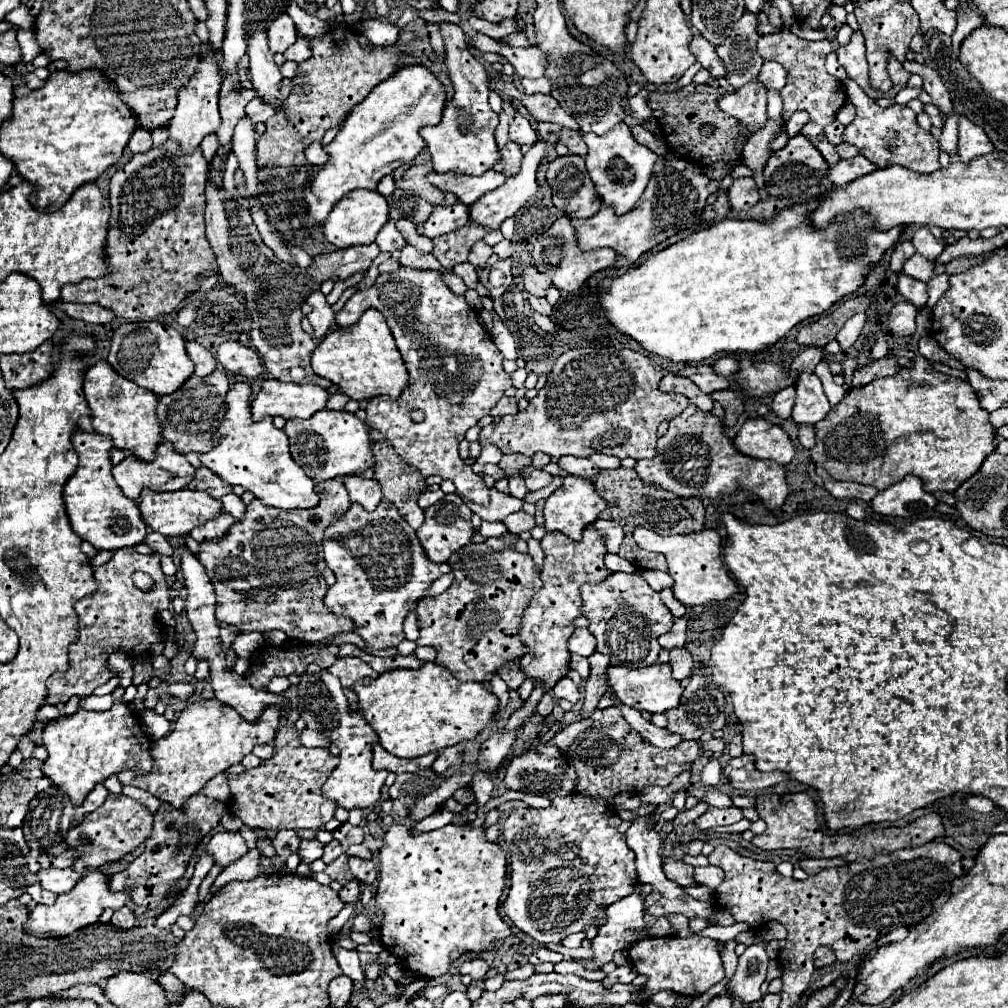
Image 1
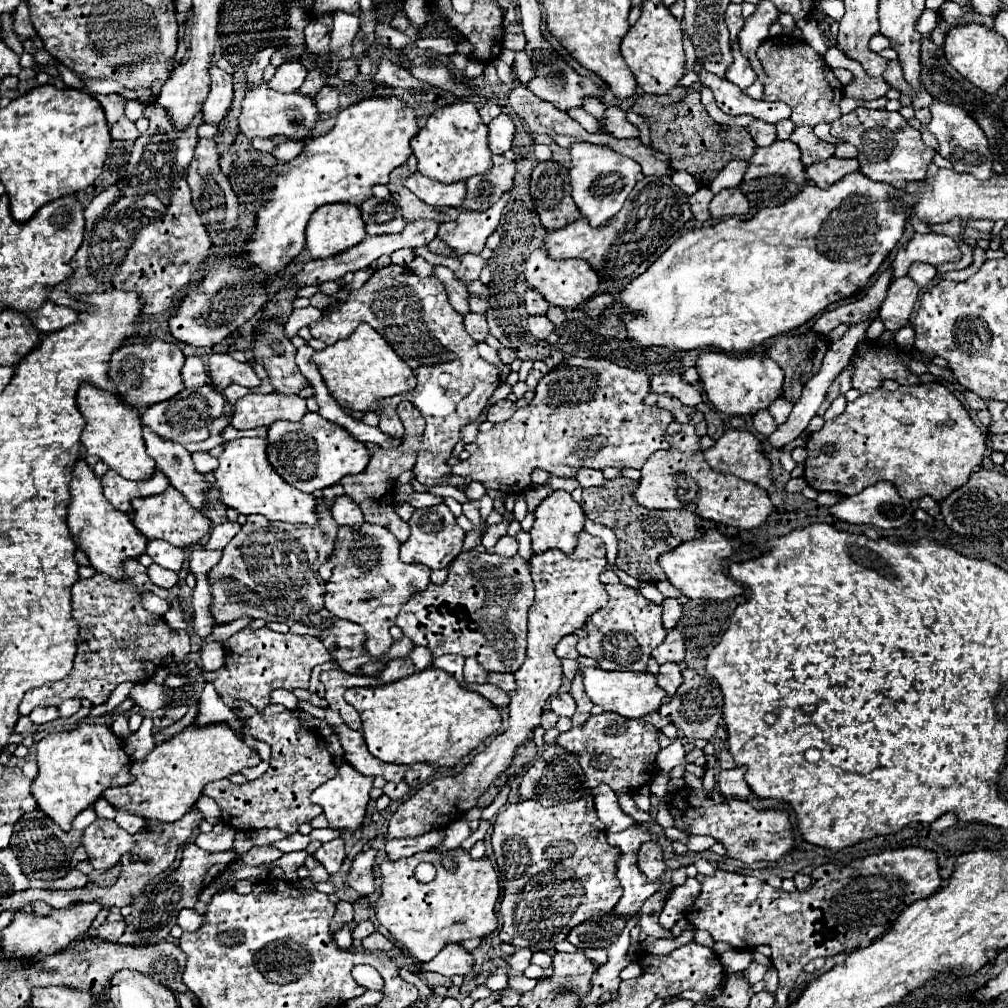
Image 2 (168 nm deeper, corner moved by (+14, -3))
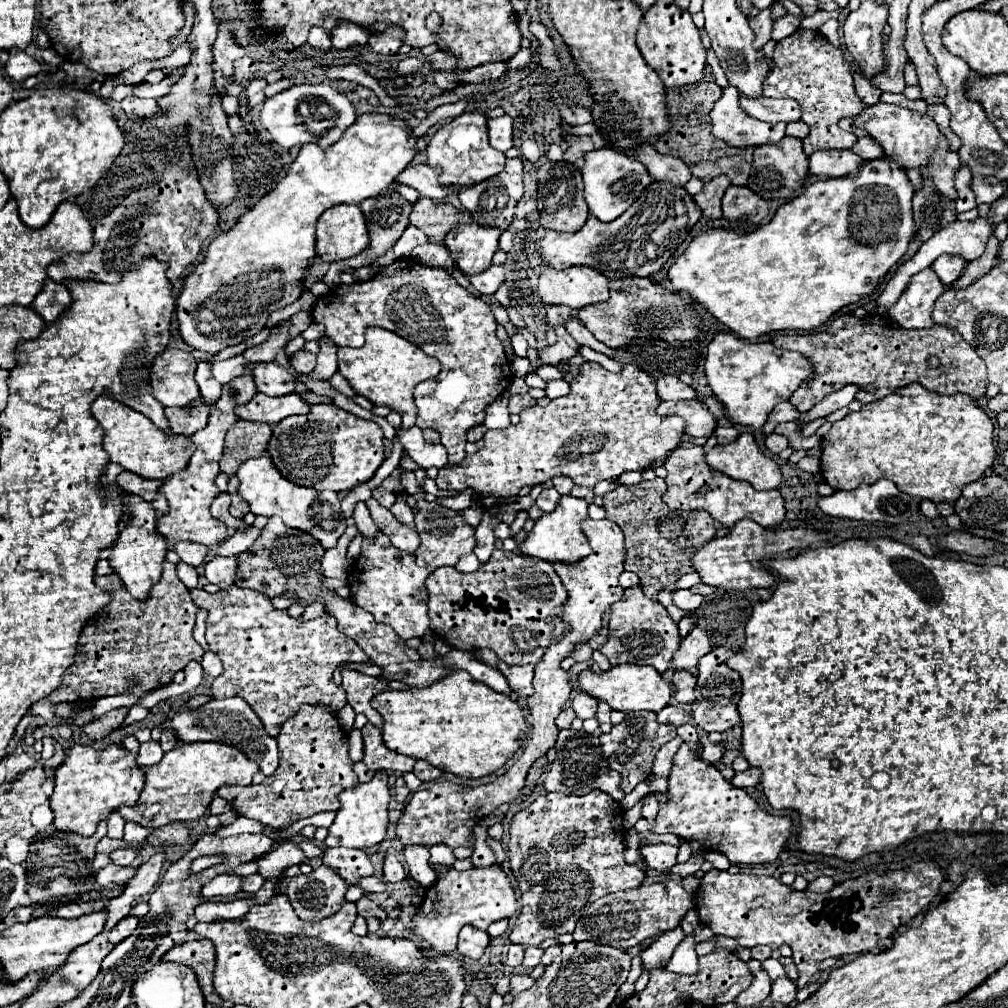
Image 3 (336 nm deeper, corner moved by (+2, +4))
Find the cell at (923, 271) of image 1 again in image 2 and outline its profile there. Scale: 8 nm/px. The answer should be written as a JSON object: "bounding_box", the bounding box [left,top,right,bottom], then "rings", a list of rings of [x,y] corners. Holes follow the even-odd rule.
{"bounding_box":[910,264,936,288],"rings":[[[914,264],[912,268],[910,268],[910,278],[920,286],[920,288],[926,288],[926,286],[930,286],[930,282],[936,278],[936,266],[930,266],[930,264]]]}

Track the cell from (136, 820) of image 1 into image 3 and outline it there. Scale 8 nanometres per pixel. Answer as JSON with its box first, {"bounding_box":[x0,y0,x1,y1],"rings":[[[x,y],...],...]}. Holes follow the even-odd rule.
{"bounding_box":[110,845,138,865],"rings":[[[132,845],[128,849],[116,849],[114,853],[110,853],[110,859],[114,865],[130,865],[134,861],[136,853],[138,853],[138,847]]]}

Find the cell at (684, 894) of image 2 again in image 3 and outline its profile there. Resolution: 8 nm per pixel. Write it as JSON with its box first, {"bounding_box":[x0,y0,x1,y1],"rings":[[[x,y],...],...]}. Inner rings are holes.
{"bounding_box":[642,927,684,969],"rings":[[[674,927],[672,931],[666,931],[664,935],[660,935],[648,949],[644,949],[642,953],[642,963],[644,963],[644,969],[654,969],[654,967],[664,967],[670,957],[672,957],[672,951],[676,949],[676,945],[684,939],[684,931],[682,927]]]}

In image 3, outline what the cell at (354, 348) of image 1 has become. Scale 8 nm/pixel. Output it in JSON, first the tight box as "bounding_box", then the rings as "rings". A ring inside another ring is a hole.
{"bounding_box":[338,327,440,427],"rings":[[[368,327],[366,343],[362,347],[338,347],[338,373],[346,377],[346,381],[358,395],[366,397],[374,405],[384,405],[400,413],[402,425],[412,427],[416,421],[412,391],[418,383],[436,377],[440,373],[440,363],[400,335],[390,333],[388,329]]]}

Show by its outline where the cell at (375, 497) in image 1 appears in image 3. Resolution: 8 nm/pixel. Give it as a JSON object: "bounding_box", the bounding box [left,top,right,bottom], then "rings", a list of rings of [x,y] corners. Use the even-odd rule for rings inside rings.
{"bounding_box":[352,501,378,537],"rings":[[[358,501],[358,503],[356,503],[354,513],[352,513],[352,519],[356,521],[358,531],[360,531],[364,537],[374,537],[374,535],[376,535],[378,527],[374,525],[374,519],[372,519],[372,515],[370,515],[370,511],[368,511],[368,507],[366,507],[364,501]]]}

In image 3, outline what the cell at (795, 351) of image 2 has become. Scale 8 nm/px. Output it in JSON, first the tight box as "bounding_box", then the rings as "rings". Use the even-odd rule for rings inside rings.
{"bounding_box":[772,315,988,413],"rings":[[[842,315],[822,331],[774,333],[772,343],[786,351],[798,351],[812,363],[812,379],[802,383],[788,399],[800,413],[810,411],[822,397],[838,391],[846,383],[854,383],[860,387],[856,399],[862,403],[882,399],[894,389],[910,385],[914,381],[940,395],[966,393],[972,395],[972,399],[984,397],[988,385],[982,359],[962,339],[962,335],[958,335],[958,331],[950,331],[948,327],[932,325],[928,329],[904,329],[888,317],[868,315],[864,319],[858,319],[854,315]],[[930,357],[938,357],[940,365],[930,367]],[[868,385],[874,385],[876,391],[866,391]]]}

